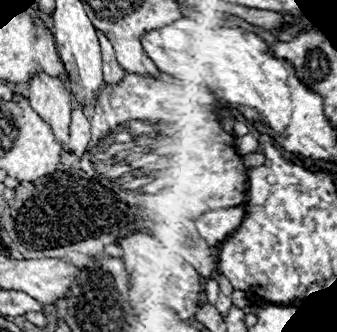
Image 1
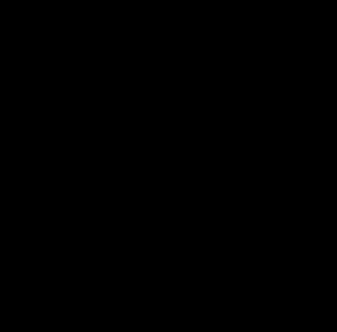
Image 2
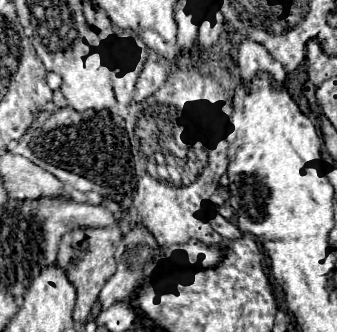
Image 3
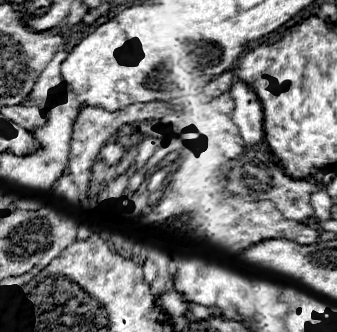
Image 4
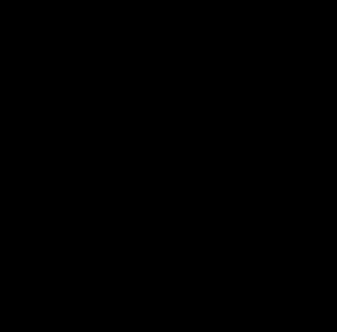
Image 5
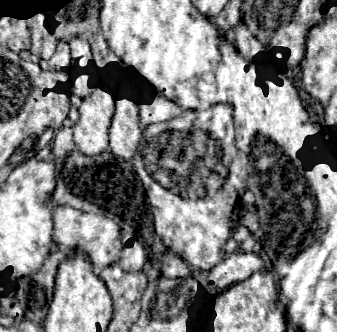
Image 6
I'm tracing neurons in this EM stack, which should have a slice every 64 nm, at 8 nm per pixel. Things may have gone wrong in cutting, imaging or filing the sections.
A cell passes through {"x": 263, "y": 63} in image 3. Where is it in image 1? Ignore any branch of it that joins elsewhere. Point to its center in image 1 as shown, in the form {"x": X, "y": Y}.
{"x": 168, "y": 46}

